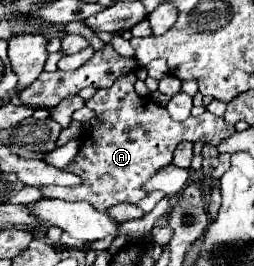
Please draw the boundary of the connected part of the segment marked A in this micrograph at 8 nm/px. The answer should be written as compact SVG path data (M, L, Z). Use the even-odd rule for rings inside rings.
M128 73L126 77L120 77L110 89L98 89L94 93L94 97L88 99L86 107L94 111L94 117L102 125L100 125L100 129L90 131L88 137L84 137L80 141L78 155L66 167L66 171L78 175L82 179L82 183L78 187L40 187L40 193L44 197L62 199L62 201L88 201L92 207L96 207L96 211L106 211L108 207L114 207L118 203L138 203L146 195L140 189L142 183L148 181L158 169L172 163L172 153L178 143L182 143L182 141L196 143L198 139L206 139L208 143L218 145L220 141L224 141L236 133L236 129L232 125L226 125L226 121L222 117L216 117L208 111L204 111L200 117L190 117L188 121L178 123L178 121L170 119L170 115L164 107L160 107L158 103L152 103L150 97L136 95L134 83L136 83L136 75Z

